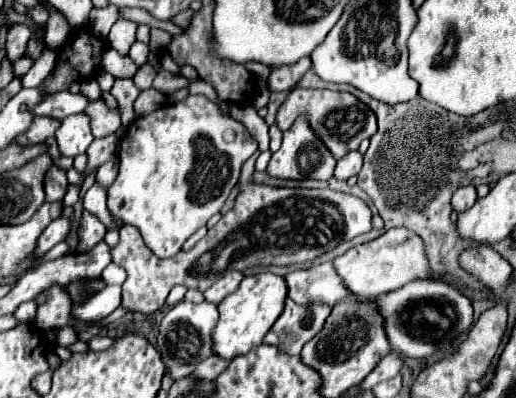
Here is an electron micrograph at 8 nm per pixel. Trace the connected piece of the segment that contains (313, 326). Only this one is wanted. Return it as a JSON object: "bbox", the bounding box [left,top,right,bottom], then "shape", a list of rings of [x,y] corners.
{"bbox":[263,299,331,355],"shape":[[[287,299],[283,313],[269,329],[263,343],[277,345],[281,351],[289,355],[299,355],[303,345],[321,331],[329,313],[331,307],[325,303],[297,305],[291,299]]]}

